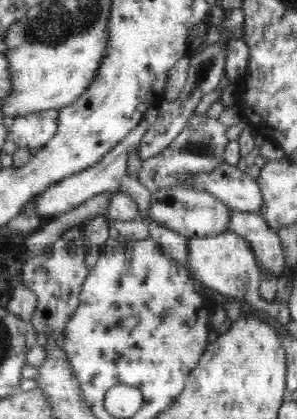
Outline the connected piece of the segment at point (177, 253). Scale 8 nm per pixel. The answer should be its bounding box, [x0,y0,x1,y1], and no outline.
[147,223,189,267]

